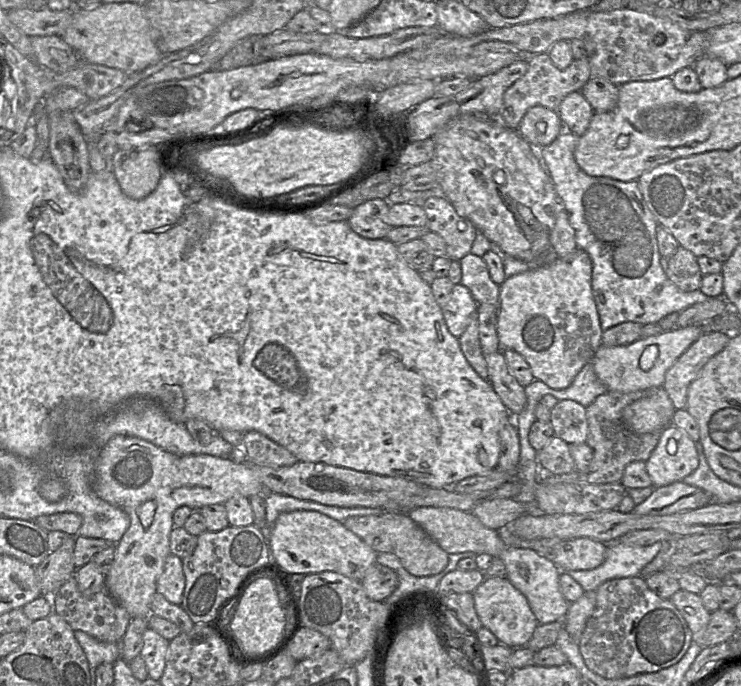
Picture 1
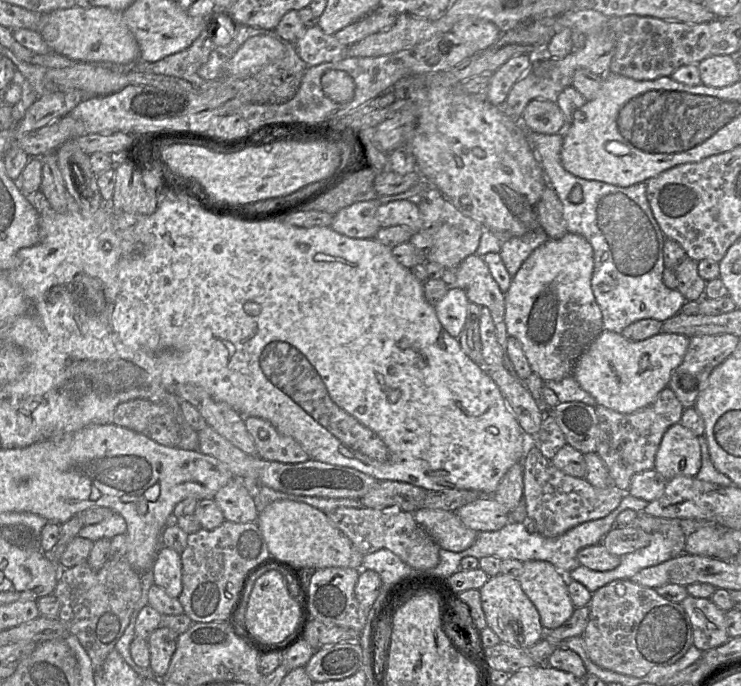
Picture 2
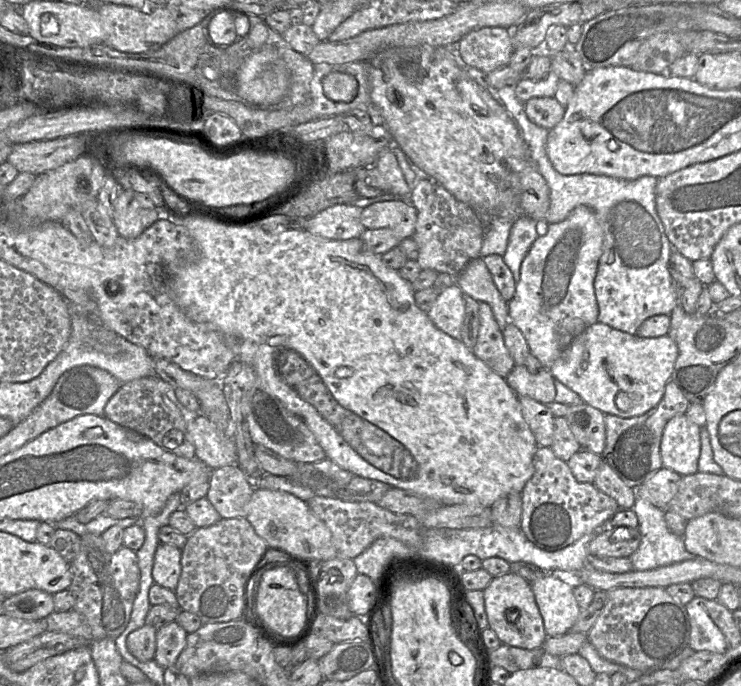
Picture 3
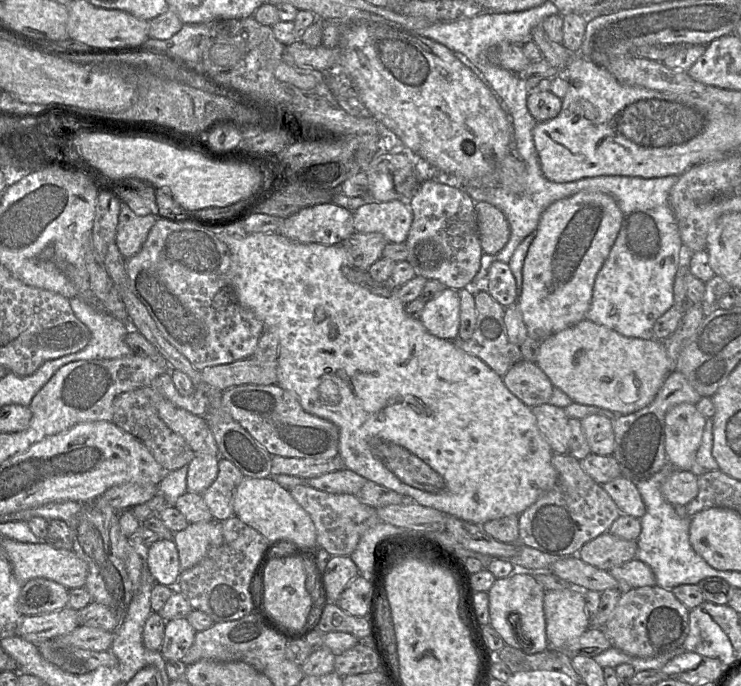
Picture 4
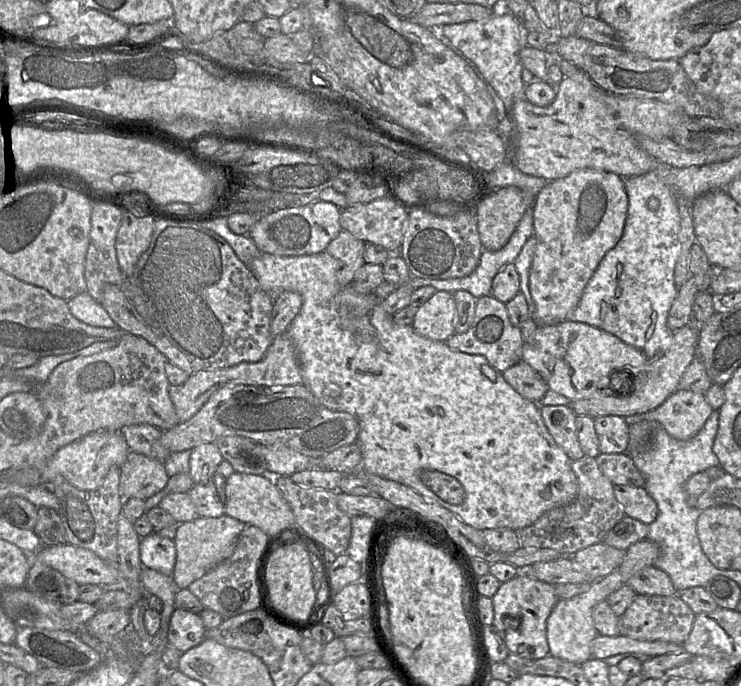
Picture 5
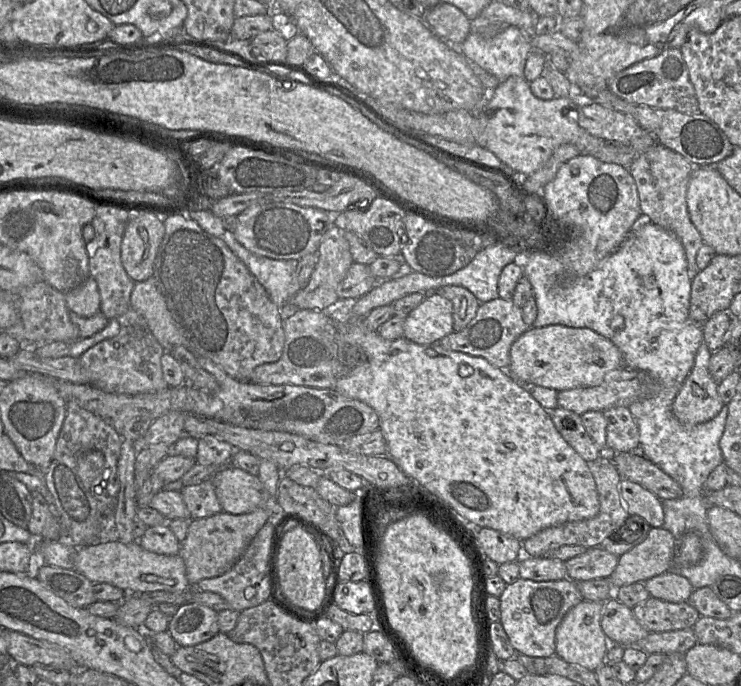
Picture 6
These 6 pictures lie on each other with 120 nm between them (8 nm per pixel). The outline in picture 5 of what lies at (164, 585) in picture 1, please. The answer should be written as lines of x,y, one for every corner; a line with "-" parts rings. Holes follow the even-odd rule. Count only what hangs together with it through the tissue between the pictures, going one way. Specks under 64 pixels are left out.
155,532
141,538
140,560
144,567
172,576
176,563
174,540

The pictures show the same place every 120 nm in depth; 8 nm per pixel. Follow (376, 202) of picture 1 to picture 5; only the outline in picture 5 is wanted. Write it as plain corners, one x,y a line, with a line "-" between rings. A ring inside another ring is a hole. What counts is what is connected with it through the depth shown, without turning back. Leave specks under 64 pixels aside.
324,201
279,209
261,215
248,236
261,254
288,257
321,253
342,230
339,222
341,212
335,204

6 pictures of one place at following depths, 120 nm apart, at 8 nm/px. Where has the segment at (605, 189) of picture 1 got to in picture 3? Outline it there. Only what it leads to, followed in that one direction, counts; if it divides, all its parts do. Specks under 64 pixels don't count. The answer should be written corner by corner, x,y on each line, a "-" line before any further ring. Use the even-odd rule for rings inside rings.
508,85
497,89
497,94
504,103
508,113
517,121
524,139
528,144
532,161
536,169
547,182
550,192
550,206
544,222
557,223
579,205
589,207
594,213
603,230
603,252
599,259
597,273
594,279
595,296
599,308
598,321
629,334
636,334
638,327
647,318
657,314
670,315
679,302
674,288
675,280
671,276
668,262
673,251
664,225
656,208
656,185
658,178
641,176
634,180
618,179
596,174
562,175
557,172
546,152
546,142
549,130
531,122
522,103
515,94
515,87

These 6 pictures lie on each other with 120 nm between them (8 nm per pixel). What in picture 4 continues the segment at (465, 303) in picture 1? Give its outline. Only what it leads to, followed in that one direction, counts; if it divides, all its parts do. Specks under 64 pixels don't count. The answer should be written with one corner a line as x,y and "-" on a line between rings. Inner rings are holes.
446,288
426,302
419,319
432,335
445,340
456,340
460,326
458,290

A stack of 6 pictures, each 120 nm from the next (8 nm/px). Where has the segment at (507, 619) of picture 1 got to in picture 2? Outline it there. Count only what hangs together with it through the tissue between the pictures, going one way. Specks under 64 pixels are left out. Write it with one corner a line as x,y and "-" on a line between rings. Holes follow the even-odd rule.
499,573
489,577
479,592
487,626
501,642
515,648
529,649
544,637
546,630
541,624
540,615
523,591
518,578

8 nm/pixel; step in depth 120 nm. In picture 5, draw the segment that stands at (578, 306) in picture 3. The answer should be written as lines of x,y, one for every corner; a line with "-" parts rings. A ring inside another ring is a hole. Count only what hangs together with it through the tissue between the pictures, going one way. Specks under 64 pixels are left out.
579,169
564,178
548,181
541,189
533,203
533,236
537,245
529,274
529,289
535,304
531,318
538,326
560,323
575,309
599,263
621,239
627,213
624,178
612,172

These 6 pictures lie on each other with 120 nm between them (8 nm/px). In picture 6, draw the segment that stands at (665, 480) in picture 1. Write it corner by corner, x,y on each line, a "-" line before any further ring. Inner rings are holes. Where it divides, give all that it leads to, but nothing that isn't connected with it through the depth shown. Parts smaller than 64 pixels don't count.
703,342
696,352
689,375
673,401
672,412
684,425
705,423
724,406
718,394
718,383
708,370
711,355
712,351

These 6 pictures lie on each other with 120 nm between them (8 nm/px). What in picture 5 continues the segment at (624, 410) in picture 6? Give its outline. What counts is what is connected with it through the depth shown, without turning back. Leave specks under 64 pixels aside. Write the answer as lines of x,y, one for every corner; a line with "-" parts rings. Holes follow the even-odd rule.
608,415
594,418
601,453
626,453
629,443
629,420

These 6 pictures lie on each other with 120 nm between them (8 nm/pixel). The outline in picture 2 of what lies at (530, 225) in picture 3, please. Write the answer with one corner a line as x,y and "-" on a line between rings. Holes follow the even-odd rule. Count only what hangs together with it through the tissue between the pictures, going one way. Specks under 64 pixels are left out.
539,227
522,236
513,236
505,240
499,254
509,275
513,278
533,250
548,239
545,231

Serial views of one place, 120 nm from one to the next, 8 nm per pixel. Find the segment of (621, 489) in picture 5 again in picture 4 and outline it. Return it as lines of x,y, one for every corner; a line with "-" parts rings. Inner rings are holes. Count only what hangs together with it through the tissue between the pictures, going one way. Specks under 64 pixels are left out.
620,476
602,485
622,514
640,519
646,512
645,503
636,483

